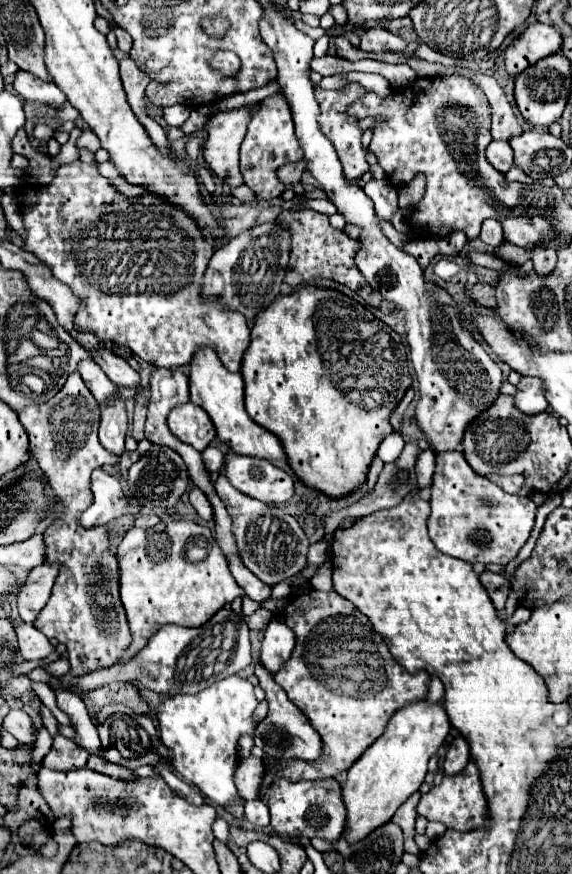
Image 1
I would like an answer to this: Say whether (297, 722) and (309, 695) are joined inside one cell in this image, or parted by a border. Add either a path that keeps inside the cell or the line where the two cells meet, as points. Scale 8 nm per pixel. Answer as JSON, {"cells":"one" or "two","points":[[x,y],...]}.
{"cells":"two","points":[[320,755],[322,753],[322,739],[320,735],[312,728],[310,721],[304,716],[304,713],[295,704],[290,702],[286,691],[274,678]]}

